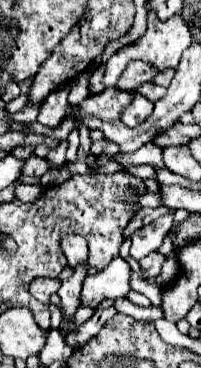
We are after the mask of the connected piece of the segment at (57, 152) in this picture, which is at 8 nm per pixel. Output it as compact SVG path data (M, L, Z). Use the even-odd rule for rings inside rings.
M61 141L55 149L49 151L47 161L51 163L51 167L59 167L59 165L65 163L65 151L67 151L67 141Z

